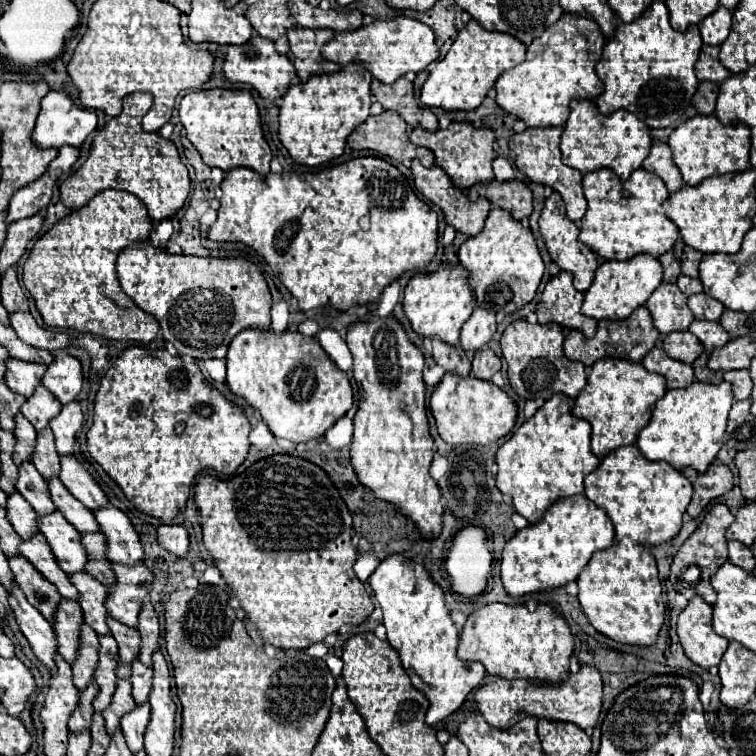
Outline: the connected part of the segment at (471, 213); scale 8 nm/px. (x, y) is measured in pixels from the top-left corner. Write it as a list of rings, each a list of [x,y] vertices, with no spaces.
[[[415,158],[415,160],[411,162],[411,170],[413,170],[413,178],[415,178],[417,190],[419,190],[427,200],[431,200],[433,204],[437,204],[437,206],[443,210],[447,224],[455,226],[457,232],[463,232],[463,234],[467,234],[467,236],[475,236],[475,234],[479,234],[479,230],[483,230],[485,218],[487,218],[487,214],[489,214],[489,210],[491,210],[491,202],[489,202],[487,198],[477,198],[475,202],[471,202],[471,200],[467,198],[467,194],[453,184],[453,180],[445,174],[443,168],[439,168],[439,166],[425,168],[425,166],[419,162],[419,158]]]

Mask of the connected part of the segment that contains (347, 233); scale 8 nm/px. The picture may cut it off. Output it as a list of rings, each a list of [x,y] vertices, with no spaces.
[[[359,156],[353,158],[349,162],[343,164],[335,164],[329,168],[321,168],[315,172],[305,172],[305,174],[267,174],[267,180],[259,174],[255,174],[255,170],[247,170],[247,168],[235,168],[229,170],[225,174],[225,180],[221,182],[221,190],[223,196],[219,200],[219,210],[217,210],[217,220],[215,224],[209,228],[209,238],[211,240],[221,240],[221,242],[229,242],[229,240],[239,240],[247,246],[251,246],[253,250],[257,250],[273,268],[273,272],[279,276],[279,280],[287,286],[287,290],[297,298],[299,302],[299,310],[307,312],[307,310],[315,310],[321,308],[325,304],[331,304],[337,310],[347,310],[353,304],[367,304],[373,302],[381,296],[383,288],[387,284],[391,284],[393,280],[397,280],[403,272],[415,272],[415,270],[423,270],[427,266],[427,262],[433,258],[435,250],[437,250],[437,212],[431,210],[429,204],[425,204],[423,200],[417,198],[417,194],[413,192],[413,188],[409,186],[407,178],[385,158],[379,156]]]

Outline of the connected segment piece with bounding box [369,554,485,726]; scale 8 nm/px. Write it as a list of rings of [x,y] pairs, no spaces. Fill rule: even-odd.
[[[391,554],[379,562],[369,576],[369,584],[383,610],[389,644],[399,650],[403,668],[411,674],[411,682],[423,690],[431,702],[425,722],[433,726],[455,712],[465,702],[467,694],[483,684],[485,668],[481,662],[459,660],[459,634],[445,606],[445,594],[423,564],[407,560],[403,554]]]

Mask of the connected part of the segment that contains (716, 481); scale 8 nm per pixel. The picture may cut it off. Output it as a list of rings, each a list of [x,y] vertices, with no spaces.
[[[713,462],[707,468],[707,472],[683,468],[683,474],[691,480],[691,484],[695,488],[693,500],[687,508],[687,514],[691,518],[697,518],[713,498],[717,498],[717,496],[721,496],[733,488],[733,474],[725,464]]]

